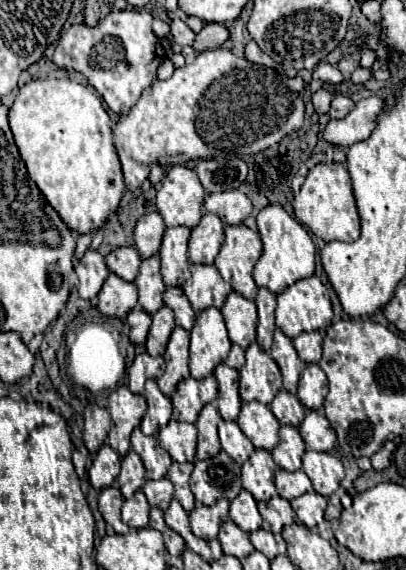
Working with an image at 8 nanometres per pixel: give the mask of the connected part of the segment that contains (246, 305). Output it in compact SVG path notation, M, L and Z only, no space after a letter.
M231 291L225 299L225 305L221 307L221 313L225 317L229 339L247 349L249 343L255 341L255 329L257 329L255 303L251 299L245 299L237 291Z

